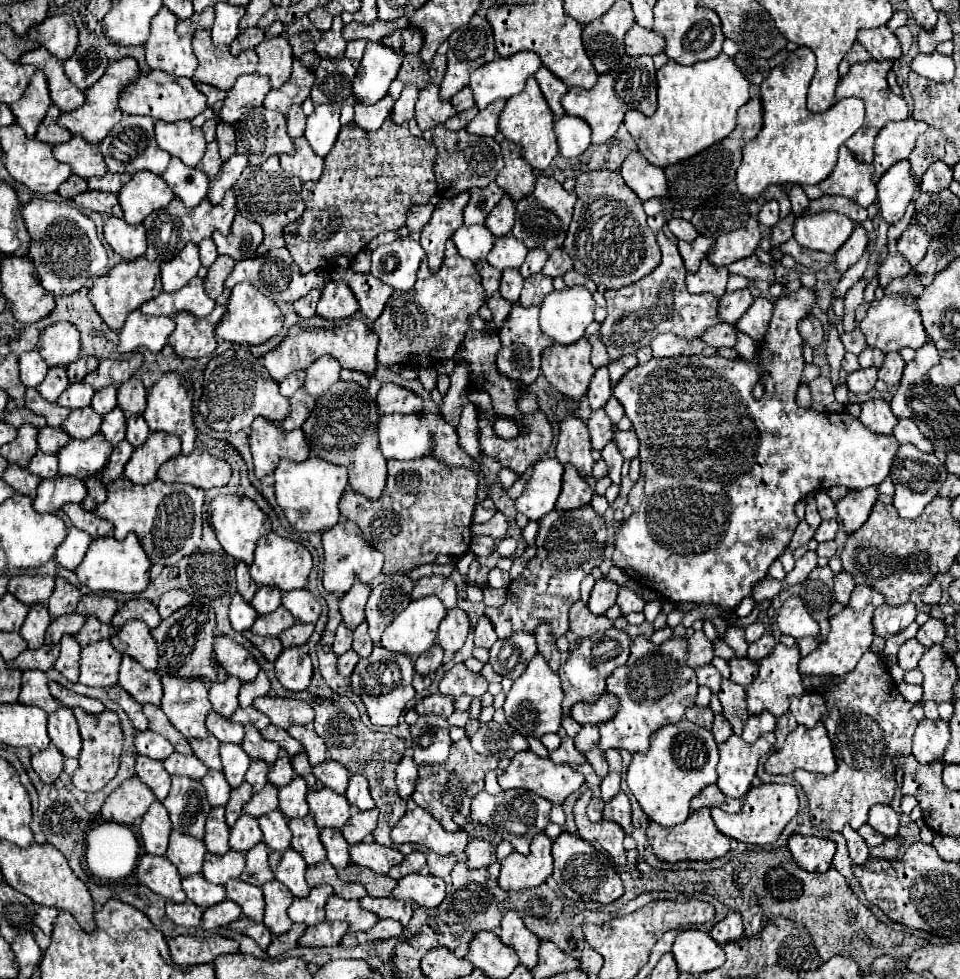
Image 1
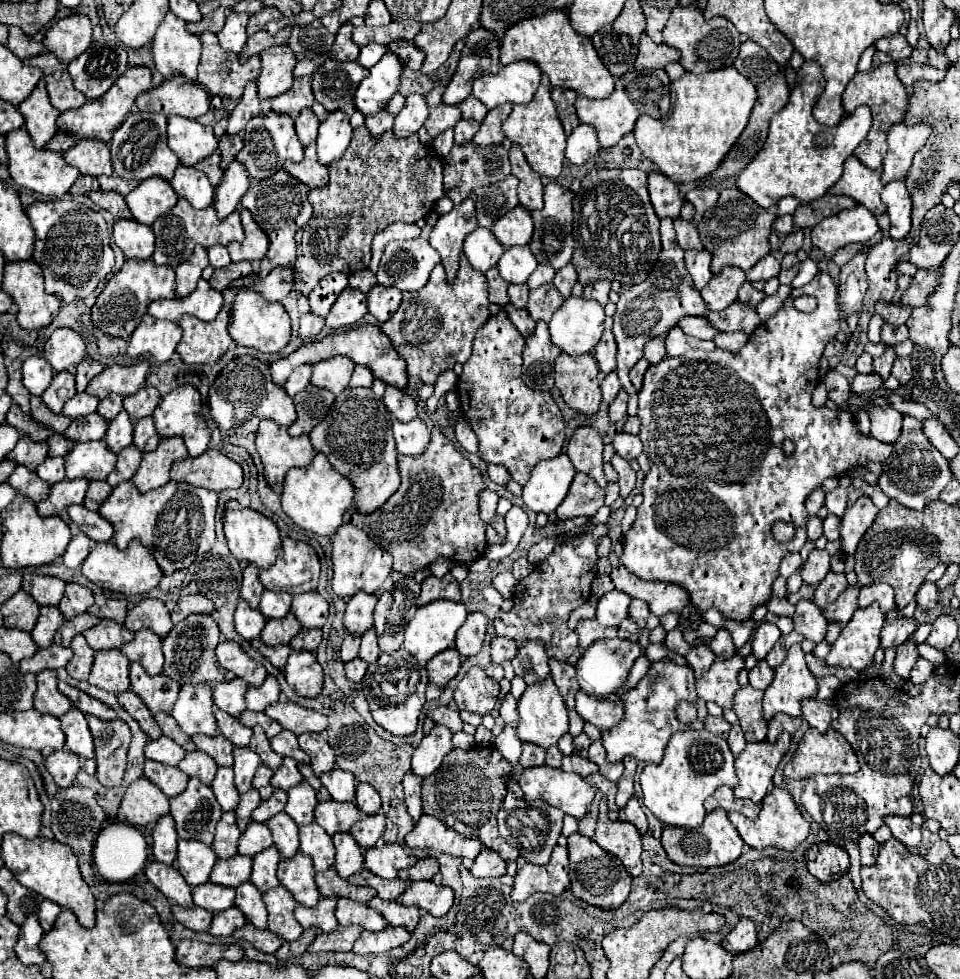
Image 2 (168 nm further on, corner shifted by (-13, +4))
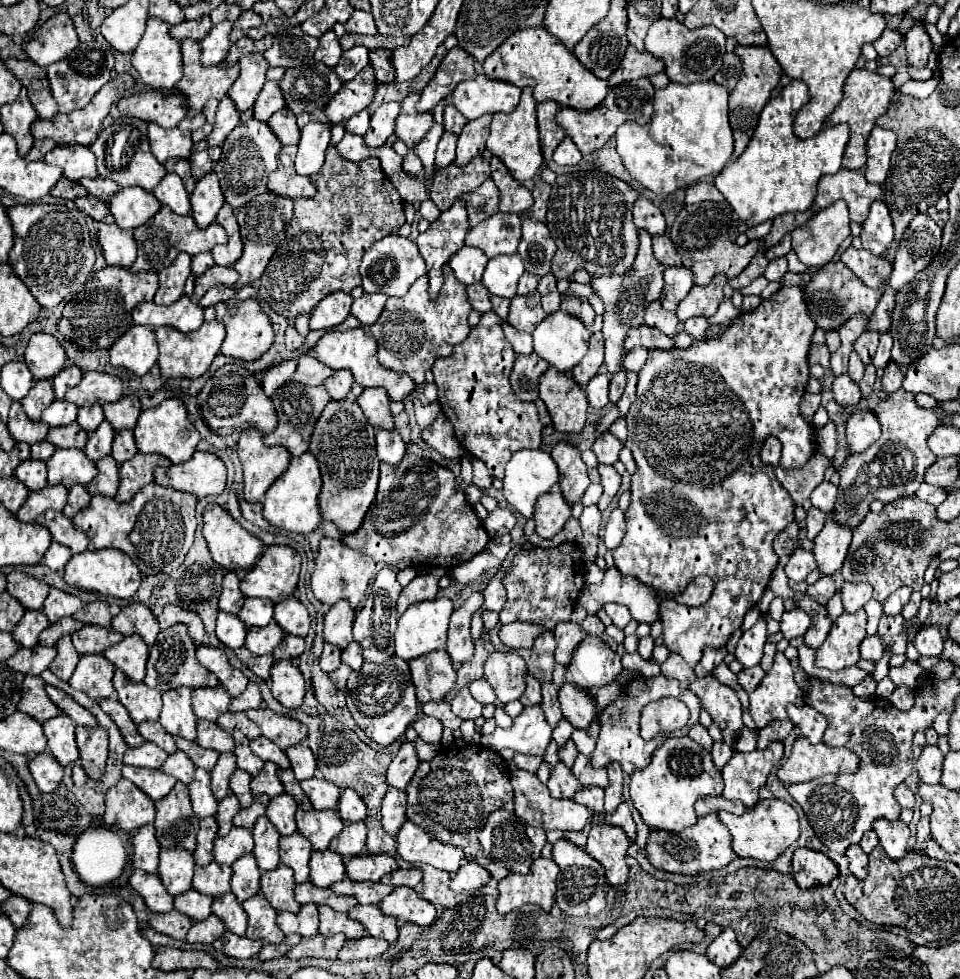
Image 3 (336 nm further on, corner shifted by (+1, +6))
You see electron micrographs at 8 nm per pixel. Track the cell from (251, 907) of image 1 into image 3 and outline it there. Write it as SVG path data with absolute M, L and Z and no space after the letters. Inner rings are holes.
M225 893L221 897L217 897L213 901L213 913L225 923L225 927L243 937L245 935L245 927L247 927L247 913L243 911L241 903L235 899L233 893Z

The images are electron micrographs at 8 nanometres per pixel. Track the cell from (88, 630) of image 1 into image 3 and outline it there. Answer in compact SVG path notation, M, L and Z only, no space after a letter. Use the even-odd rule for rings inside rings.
M85 625L77 633L73 633L71 637L73 637L73 645L75 645L75 649L77 649L79 655L103 653L111 645L123 641L121 633L115 633L111 629L101 629L97 625Z

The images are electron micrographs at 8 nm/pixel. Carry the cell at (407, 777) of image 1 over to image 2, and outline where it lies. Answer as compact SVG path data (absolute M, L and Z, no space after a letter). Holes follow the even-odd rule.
M409 771L403 779L403 789L405 789L405 803L407 803L407 811L413 817L413 821L419 821L419 817L423 815L421 809L421 781L419 775L415 775L413 771Z

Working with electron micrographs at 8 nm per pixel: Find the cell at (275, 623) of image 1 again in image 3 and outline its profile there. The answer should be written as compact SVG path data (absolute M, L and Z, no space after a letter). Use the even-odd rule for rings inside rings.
M271 621L269 625L265 625L261 629L249 627L247 639L245 639L245 647L253 655L271 655L273 649L281 643L283 637L285 637L283 629L275 621Z

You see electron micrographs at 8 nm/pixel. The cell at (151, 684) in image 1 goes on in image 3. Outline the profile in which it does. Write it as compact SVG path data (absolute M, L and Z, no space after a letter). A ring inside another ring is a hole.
M115 671L113 677L119 703L129 711L129 717L135 725L143 721L157 721L161 711L161 691L147 687L145 683L133 683L125 677L123 671Z

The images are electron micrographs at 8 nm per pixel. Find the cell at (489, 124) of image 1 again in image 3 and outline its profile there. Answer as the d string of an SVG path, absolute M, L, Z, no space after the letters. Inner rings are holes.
M491 115L467 121L457 139L457 165L467 165L473 157L481 157L481 153L485 151L485 141L489 137L489 123Z

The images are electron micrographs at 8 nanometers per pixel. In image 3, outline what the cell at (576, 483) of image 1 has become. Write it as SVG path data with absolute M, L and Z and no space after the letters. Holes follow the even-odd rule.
M553 485L549 493L543 493L537 499L537 509L533 511L535 533L543 539L553 539L563 529L569 517L571 517L571 505L565 501L561 489Z

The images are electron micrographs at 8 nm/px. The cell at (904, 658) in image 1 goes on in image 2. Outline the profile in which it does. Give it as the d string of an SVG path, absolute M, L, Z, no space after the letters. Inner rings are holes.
M919 657L915 667L911 669L911 681L913 683L925 683L931 673L933 673L933 663L927 661L925 657Z

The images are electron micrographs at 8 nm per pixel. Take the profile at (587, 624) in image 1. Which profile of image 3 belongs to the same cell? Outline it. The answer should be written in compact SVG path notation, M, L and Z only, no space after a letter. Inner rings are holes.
M559 623L555 629L553 629L553 635L555 635L555 641L557 641L557 647L555 647L555 661L563 667L569 665L571 657L573 657L573 651L575 647L583 641L585 637L585 631L575 625L575 623Z

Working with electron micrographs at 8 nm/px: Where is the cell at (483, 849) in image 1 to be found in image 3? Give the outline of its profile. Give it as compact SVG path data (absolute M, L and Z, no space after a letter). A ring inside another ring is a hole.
M463 863L461 869L457 871L455 879L451 881L451 889L455 893L461 893L461 891L473 891L473 889L479 889L483 885L487 885L491 879L491 875L477 863Z

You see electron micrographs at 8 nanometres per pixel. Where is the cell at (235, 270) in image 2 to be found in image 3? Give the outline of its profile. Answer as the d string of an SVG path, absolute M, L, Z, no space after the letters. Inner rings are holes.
M215 265L213 269L205 271L201 277L195 279L195 299L203 297L213 285L233 287L237 279L239 279L239 273L233 267L219 267L219 265Z

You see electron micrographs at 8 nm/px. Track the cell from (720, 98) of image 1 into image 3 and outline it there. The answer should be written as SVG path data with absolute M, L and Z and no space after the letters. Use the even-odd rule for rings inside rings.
M701 81L691 85L681 83L669 83L665 89L657 89L653 97L653 115L649 123L637 125L637 123L623 123L617 127L615 141L617 141L617 153L623 161L623 167L629 171L629 175L639 181L645 189L653 191L659 197L673 195L677 189L689 187L701 179L717 175L733 155L733 135L729 127L729 109L727 109L729 91L723 85L717 85L715 81Z

